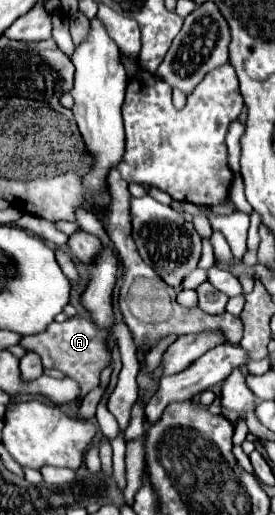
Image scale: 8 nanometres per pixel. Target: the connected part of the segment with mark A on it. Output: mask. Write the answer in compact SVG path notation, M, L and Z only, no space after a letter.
M81 316L69 318L63 324L53 322L47 326L47 330L43 330L39 334L25 336L21 340L21 346L31 352L37 352L43 360L43 368L57 368L63 374L67 374L69 378L77 380L81 384L79 400L83 400L83 396L97 386L99 374L107 366L111 366L111 352L107 348L107 330L97 328L91 320L81 318Z

